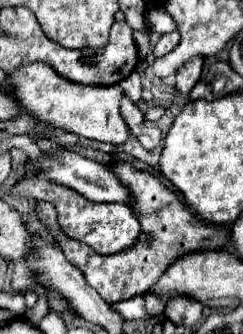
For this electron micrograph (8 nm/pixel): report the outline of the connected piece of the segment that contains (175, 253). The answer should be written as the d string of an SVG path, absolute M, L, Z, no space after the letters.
M113 160L109 166L117 172L117 176L121 176L121 180L125 180L125 184L129 184L129 190L133 190L135 198L133 198L131 210L135 212L137 220L141 220L141 232L145 232L145 236L141 236L141 240L137 240L137 244L133 244L133 248L127 248L125 252L119 252L113 256L101 256L93 252L93 248L89 248L87 244L81 244L79 240L69 240L59 230L57 212L53 204L35 202L35 216L47 226L49 234L63 248L65 258L83 272L85 280L91 284L91 288L95 288L101 294L101 298L107 304L145 294L159 280L161 272L165 272L165 268L169 268L169 264L177 260L179 256L183 256L185 252L217 250L227 242L227 236L223 230L219 230L217 226L205 226L153 174L133 168L129 162Z

